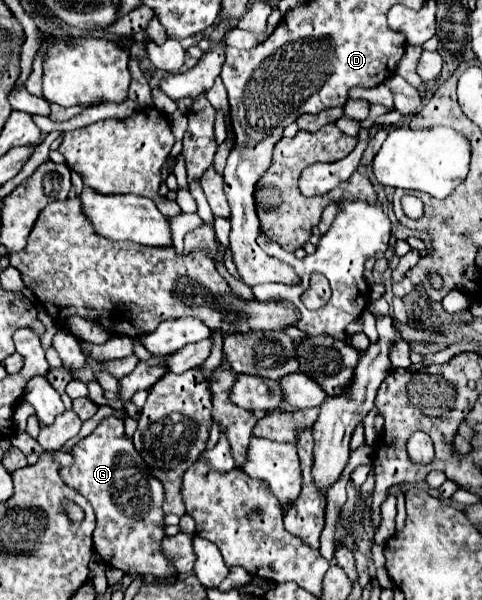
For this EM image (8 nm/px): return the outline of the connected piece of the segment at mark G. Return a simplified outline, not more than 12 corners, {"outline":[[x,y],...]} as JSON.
{"outline":[[122,419],[60,469],[94,507],[94,551],[130,575],[176,575],[160,553],[162,483]]}

